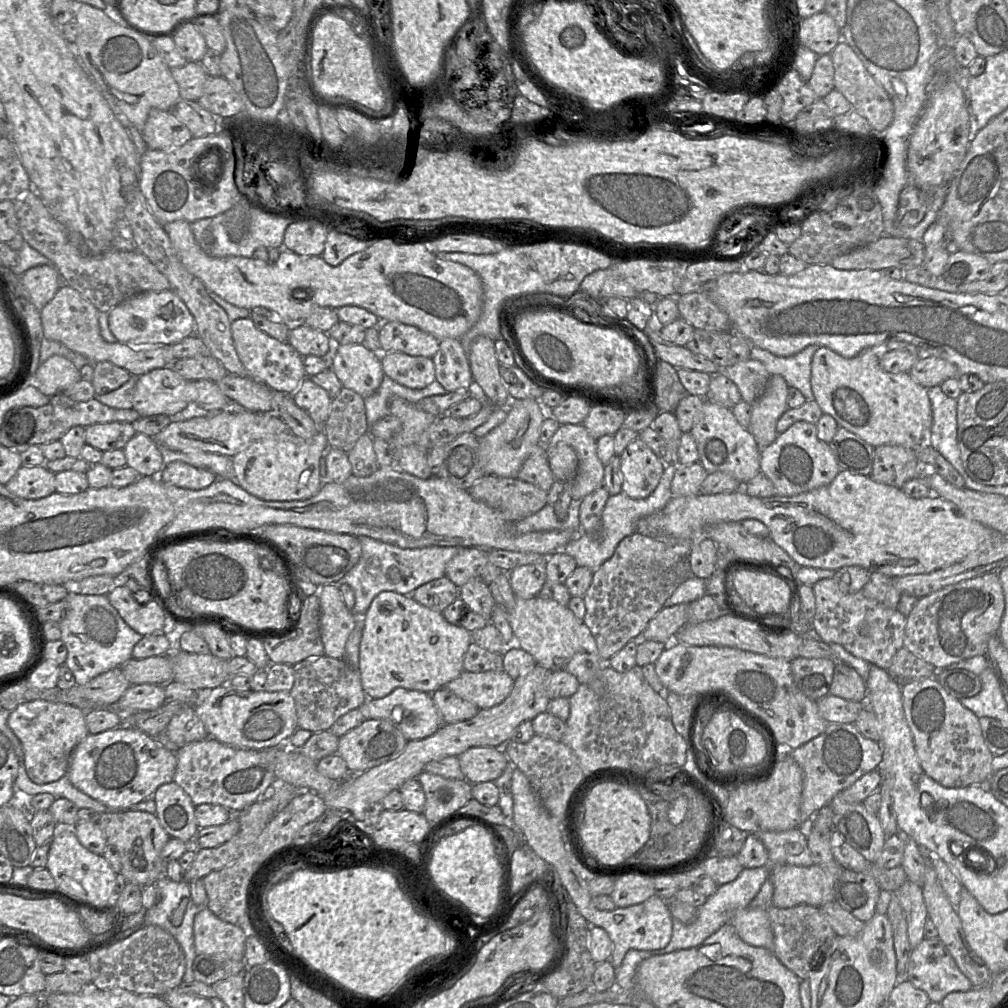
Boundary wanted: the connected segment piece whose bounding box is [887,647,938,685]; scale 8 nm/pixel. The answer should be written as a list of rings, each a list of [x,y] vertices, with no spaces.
[[[905,647],[896,652],[887,669],[887,673],[900,685],[935,677],[937,671],[932,664],[916,657]]]

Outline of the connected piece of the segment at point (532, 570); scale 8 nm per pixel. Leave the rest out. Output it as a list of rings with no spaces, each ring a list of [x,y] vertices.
[[[546,561],[522,565],[509,572],[511,588],[516,597],[537,596],[546,581]]]

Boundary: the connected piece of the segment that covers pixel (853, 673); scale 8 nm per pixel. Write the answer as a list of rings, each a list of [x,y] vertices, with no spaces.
[[[836,662],[829,693],[845,700],[866,703],[866,681],[854,668]]]

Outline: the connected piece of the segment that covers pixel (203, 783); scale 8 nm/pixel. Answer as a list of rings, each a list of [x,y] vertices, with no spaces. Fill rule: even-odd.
[[[207,737],[179,747],[176,757],[173,781],[190,796],[195,807],[203,803],[216,804],[239,813],[275,784],[274,772],[262,761],[260,750],[235,748]]]

